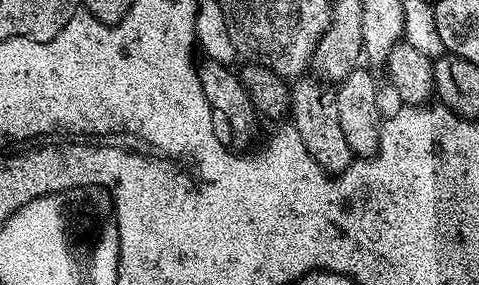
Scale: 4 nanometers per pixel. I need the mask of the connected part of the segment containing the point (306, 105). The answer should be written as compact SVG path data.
M297 78L292 81L289 90L288 115L291 117L292 126L299 134L303 146L307 146L311 158L315 158L315 162L319 162L319 166L325 172L336 174L347 170L347 166L353 163L355 149L347 142L347 134L343 134L336 95L320 79L317 79L318 81L309 79Z

